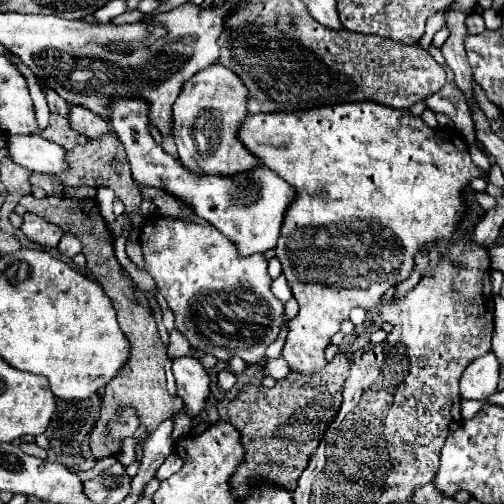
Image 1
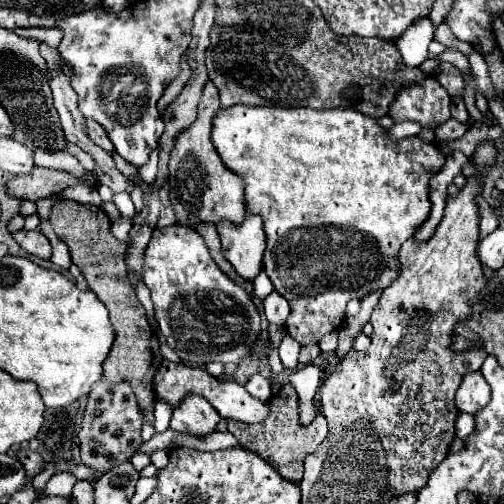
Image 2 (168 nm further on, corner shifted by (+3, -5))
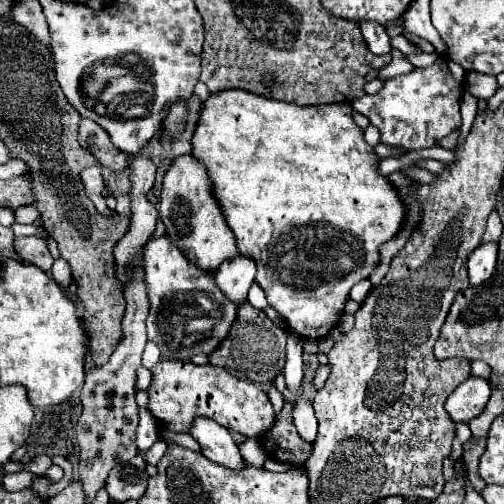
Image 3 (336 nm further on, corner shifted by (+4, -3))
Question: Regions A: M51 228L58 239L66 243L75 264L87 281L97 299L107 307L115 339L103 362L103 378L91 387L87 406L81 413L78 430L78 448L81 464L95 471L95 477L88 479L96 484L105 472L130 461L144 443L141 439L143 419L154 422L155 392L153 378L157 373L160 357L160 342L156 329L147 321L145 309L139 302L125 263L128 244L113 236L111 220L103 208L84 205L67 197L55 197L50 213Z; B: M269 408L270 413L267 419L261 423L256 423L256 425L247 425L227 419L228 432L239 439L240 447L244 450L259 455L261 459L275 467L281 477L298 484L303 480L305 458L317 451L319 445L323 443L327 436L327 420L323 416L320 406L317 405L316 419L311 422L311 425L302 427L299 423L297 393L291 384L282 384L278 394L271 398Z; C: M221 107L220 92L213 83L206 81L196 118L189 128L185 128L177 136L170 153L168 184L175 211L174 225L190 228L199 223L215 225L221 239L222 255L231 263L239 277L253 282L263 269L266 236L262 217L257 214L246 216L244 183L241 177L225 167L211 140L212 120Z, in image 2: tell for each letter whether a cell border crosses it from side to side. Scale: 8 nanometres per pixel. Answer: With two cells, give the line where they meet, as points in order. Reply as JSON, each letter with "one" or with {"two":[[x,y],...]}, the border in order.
{"A":{"two":[[102,380],[108,383],[127,382],[144,418]]},"B":"one","C":{"two":[[246,216],[238,225],[223,221],[216,226]]}}

